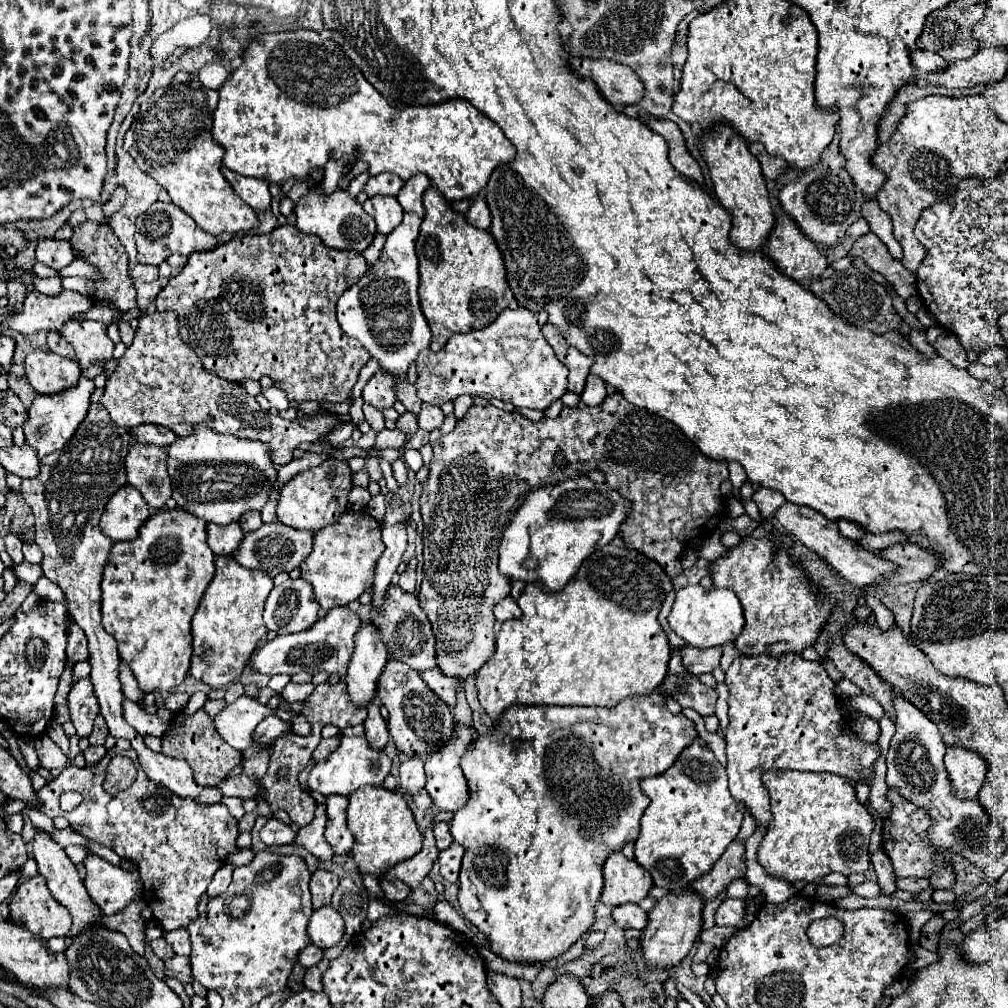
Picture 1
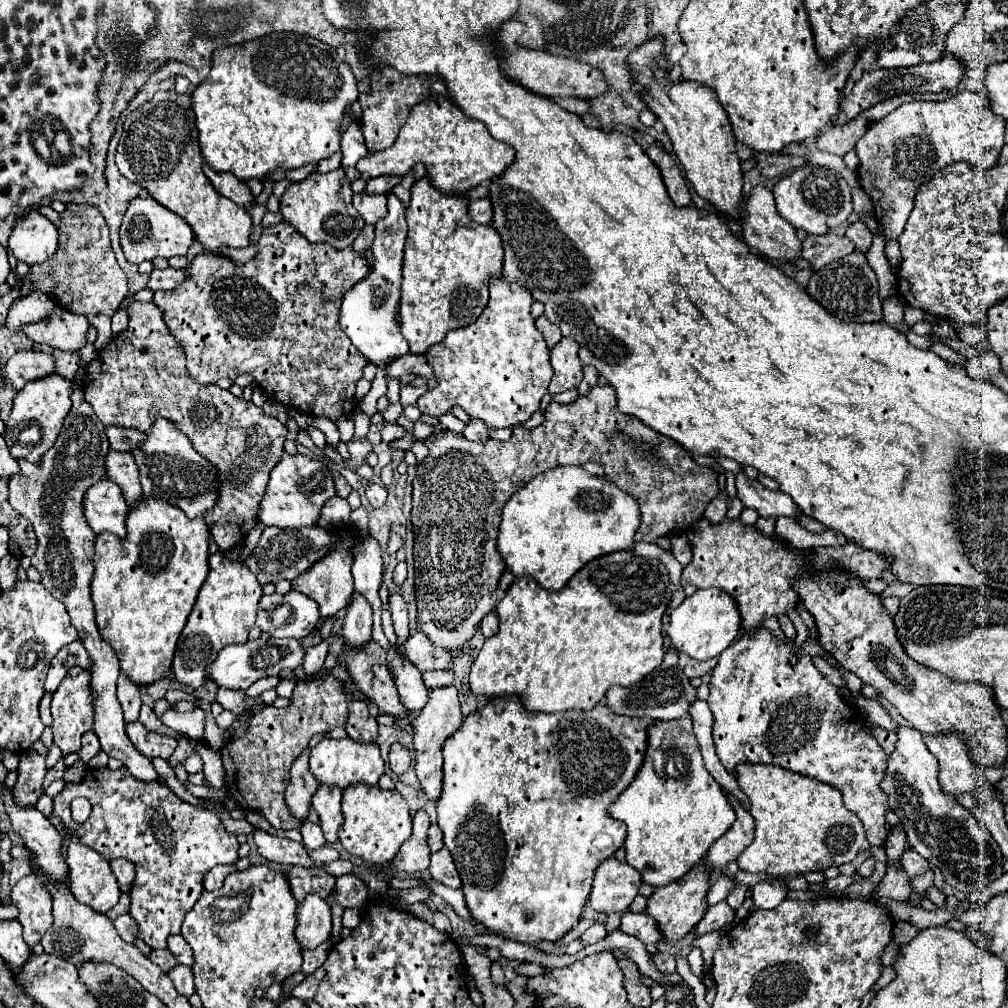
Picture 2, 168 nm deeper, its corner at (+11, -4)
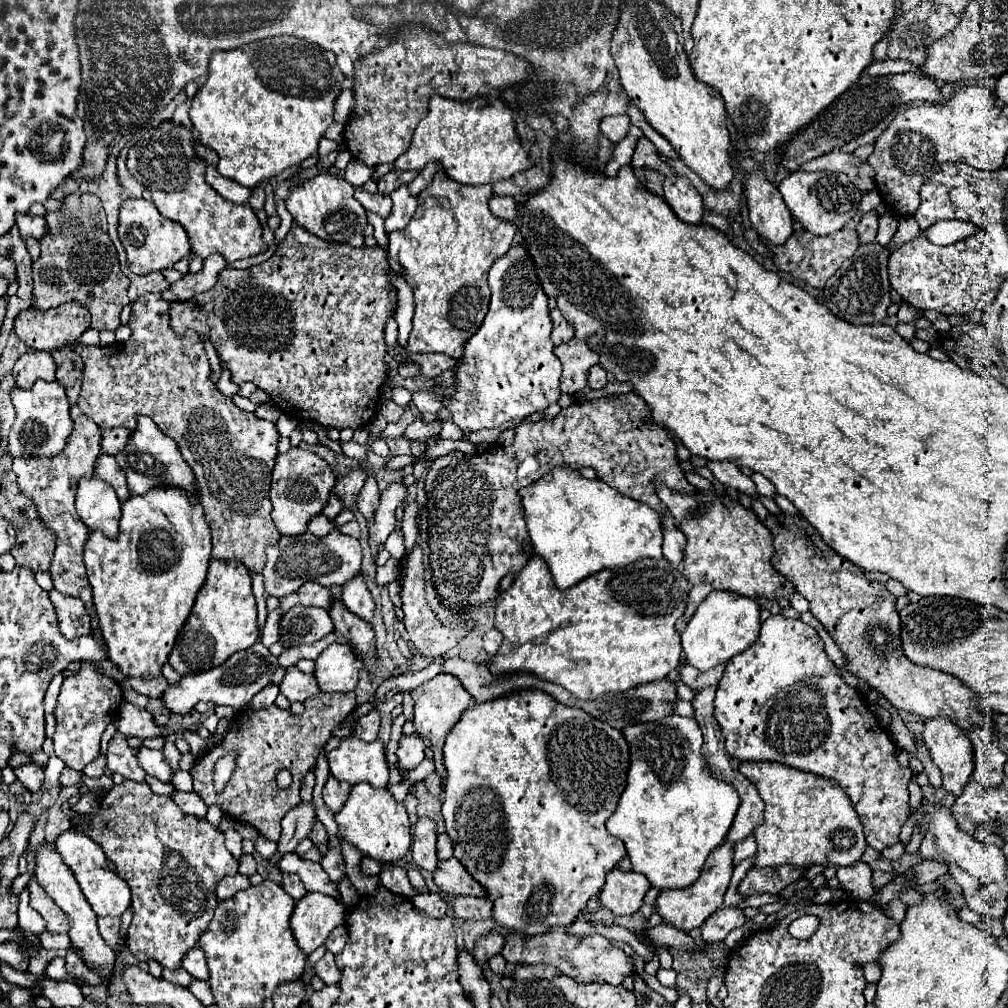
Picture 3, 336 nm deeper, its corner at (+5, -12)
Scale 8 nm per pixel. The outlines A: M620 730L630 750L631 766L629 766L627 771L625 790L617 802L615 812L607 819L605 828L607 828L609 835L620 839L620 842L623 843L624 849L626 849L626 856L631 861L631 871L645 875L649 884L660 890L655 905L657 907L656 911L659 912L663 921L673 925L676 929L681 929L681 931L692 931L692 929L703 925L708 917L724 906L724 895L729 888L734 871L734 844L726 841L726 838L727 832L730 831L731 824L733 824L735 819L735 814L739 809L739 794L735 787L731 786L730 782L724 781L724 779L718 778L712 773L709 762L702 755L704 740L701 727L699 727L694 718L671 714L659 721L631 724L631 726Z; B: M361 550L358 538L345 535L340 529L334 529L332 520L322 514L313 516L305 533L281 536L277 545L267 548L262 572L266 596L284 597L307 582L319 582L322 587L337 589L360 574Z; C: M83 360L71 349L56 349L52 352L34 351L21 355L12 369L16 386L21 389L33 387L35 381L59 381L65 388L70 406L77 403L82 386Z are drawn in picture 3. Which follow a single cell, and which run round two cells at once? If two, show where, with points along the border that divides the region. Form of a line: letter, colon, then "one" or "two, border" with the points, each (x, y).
A: two, border (725, 840), (706, 857), (698, 876), (688, 886), (682, 888), (662, 888), (660, 890)
B: two, border (333, 529), (323, 535), (306, 532)
C: two, border (51, 352), (50, 354), (55, 364), (56, 379)

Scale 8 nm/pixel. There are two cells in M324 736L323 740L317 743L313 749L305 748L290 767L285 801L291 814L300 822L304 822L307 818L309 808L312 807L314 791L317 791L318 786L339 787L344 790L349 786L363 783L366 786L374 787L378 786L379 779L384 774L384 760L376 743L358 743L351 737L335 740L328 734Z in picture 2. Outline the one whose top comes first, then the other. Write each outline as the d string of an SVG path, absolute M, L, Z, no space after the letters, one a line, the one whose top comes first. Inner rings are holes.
M328 734L324 736L323 740L311 749L311 757L309 759L310 774L313 774L318 786L339 787L342 790L347 789L349 786L357 786L359 783L369 787L378 786L379 779L384 774L384 760L376 743L358 743L351 737L335 740Z
M305 748L295 759L290 767L289 784L285 791L285 801L289 811L300 822L304 822L307 818L309 808L312 807L314 791L318 788L317 781L313 778L313 774L310 774L310 757L311 749Z

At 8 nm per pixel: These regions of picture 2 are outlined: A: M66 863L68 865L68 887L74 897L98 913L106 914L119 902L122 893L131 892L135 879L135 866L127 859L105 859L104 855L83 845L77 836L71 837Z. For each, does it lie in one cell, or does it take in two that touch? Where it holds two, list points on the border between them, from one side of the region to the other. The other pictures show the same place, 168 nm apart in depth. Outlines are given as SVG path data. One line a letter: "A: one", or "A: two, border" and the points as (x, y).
A: two, border (109, 860), (109, 866), (122, 892)

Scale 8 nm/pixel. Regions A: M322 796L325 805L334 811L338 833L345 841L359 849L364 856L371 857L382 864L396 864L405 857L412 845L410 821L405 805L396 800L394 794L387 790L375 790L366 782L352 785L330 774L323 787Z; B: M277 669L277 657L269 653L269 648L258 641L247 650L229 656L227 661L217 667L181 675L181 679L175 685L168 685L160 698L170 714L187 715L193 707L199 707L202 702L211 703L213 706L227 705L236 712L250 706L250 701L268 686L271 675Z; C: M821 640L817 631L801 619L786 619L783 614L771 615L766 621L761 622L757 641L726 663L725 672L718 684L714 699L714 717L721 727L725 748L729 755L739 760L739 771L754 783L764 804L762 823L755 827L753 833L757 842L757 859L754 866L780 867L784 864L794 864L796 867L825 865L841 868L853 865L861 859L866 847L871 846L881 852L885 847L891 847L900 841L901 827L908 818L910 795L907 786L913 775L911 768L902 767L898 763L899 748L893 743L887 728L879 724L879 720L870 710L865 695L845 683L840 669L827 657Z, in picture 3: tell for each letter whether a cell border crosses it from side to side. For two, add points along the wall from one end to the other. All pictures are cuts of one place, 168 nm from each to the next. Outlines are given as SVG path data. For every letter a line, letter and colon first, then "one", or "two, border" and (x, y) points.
A: two, border (352, 785), (344, 803), (334, 812)
B: one
C: two, border (740, 762), (742, 760), (776, 760), (802, 770), (832, 778), (847, 795), (868, 845)

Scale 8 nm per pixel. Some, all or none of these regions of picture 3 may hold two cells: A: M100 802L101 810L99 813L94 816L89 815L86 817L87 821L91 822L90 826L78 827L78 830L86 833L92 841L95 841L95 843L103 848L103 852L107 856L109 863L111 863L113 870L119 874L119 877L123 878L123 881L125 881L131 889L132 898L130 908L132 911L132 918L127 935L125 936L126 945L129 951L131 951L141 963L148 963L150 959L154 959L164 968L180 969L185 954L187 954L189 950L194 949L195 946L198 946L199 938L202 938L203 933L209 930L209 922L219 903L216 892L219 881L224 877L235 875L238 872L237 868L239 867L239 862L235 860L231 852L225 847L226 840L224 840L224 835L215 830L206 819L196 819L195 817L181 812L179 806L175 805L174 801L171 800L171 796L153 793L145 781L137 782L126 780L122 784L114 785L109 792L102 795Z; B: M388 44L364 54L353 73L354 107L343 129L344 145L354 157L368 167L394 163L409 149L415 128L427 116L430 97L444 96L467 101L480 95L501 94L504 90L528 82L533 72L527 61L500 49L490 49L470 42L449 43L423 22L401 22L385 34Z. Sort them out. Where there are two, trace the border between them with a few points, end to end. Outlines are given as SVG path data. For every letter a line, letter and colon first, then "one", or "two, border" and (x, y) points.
A: one
B: one

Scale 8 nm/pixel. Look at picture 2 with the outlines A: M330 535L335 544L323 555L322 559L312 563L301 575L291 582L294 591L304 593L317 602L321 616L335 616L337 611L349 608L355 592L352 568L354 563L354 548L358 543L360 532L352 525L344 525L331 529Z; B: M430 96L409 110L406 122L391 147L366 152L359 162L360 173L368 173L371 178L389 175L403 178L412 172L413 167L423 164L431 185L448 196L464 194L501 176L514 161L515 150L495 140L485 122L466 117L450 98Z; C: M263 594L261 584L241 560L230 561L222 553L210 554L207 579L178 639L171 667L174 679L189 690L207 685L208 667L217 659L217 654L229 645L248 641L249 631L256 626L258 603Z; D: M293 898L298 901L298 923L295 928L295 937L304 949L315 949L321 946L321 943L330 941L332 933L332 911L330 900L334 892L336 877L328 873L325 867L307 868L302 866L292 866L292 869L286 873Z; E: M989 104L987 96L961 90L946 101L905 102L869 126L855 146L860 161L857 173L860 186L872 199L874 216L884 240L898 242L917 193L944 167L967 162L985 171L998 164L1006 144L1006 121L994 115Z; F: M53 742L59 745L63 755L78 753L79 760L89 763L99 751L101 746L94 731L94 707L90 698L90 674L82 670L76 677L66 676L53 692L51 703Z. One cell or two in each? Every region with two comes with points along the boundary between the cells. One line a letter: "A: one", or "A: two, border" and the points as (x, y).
A: one
B: one
C: one
D: two, border (329, 901), (316, 894), (309, 894), (298, 903)
E: one
F: two, border (93, 730), (88, 730), (81, 737), (81, 746), (78, 752)

